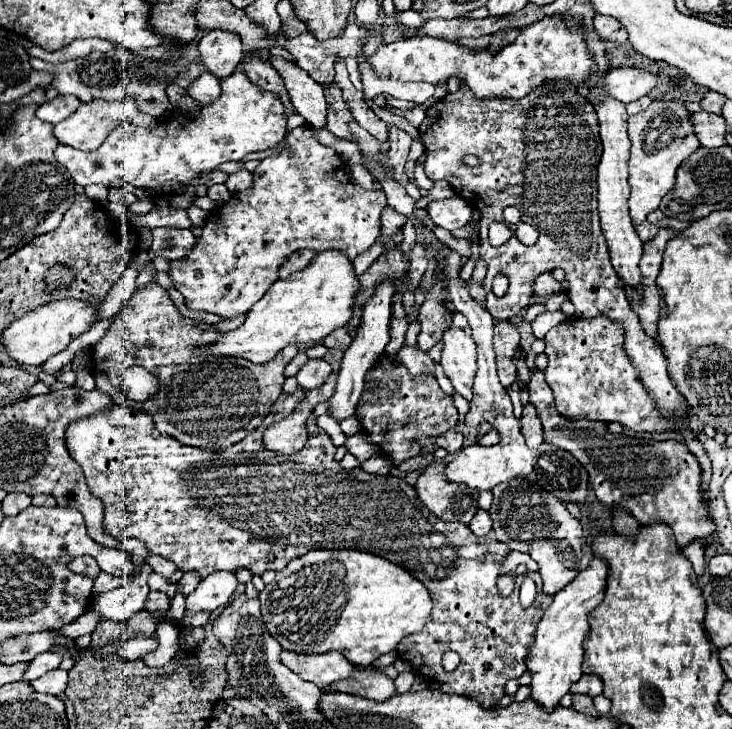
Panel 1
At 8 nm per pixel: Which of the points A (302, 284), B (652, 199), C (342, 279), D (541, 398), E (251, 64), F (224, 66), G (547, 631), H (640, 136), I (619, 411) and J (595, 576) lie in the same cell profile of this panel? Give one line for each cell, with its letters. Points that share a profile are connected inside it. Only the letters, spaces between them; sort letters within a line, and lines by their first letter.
A C
B H
D
E
F
G J
I

